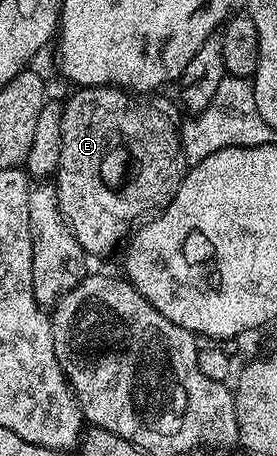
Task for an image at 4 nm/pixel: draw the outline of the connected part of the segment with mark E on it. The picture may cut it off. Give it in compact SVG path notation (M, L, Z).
M106 85L94 87L79 87L74 90L75 94L66 99L63 105L63 121L61 123L61 153L59 167L54 173L53 184L57 191L57 199L61 207L61 215L67 220L67 226L73 231L77 243L82 247L84 254L95 257L103 257L111 253L115 248L122 246L128 240L129 234L144 219L150 218L156 211L162 210L175 197L175 192L181 187L185 172L183 159L183 142L181 129L175 126L175 117L171 109L163 101L151 101L155 99L136 99L132 94L118 88Z

